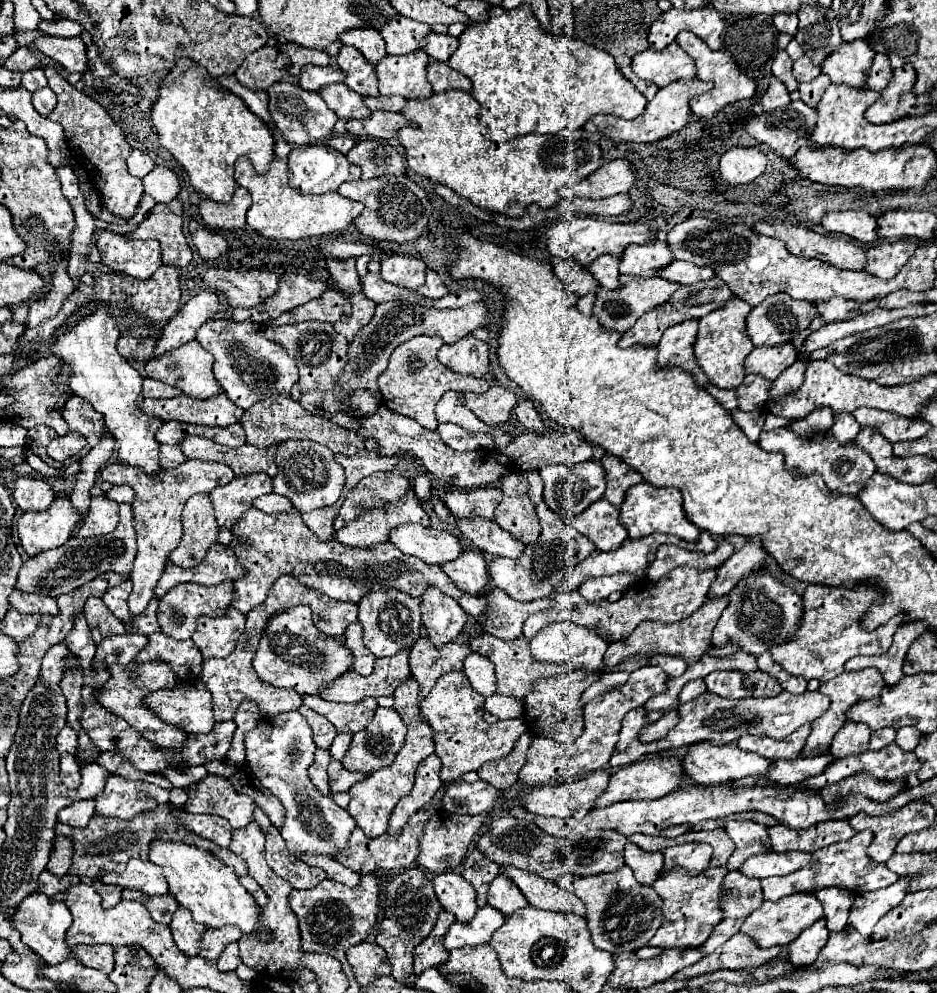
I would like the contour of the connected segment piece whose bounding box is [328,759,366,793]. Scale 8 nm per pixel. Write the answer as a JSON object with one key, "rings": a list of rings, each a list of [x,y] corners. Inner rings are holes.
{"rings":[[[330,759],[328,765],[328,775],[330,775],[330,791],[338,793],[338,791],[348,791],[356,781],[364,779],[364,773],[356,773],[356,771],[348,771],[342,767],[340,761]]]}

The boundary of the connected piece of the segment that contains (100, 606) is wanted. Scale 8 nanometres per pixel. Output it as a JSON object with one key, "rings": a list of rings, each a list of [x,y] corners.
{"rings":[[[90,597],[86,601],[84,607],[84,615],[88,621],[88,627],[92,631],[92,639],[98,645],[102,639],[110,637],[110,635],[124,635],[126,627],[124,621],[120,621],[118,617],[114,617],[110,613],[110,609],[106,609],[106,605],[98,599],[98,597]]]}

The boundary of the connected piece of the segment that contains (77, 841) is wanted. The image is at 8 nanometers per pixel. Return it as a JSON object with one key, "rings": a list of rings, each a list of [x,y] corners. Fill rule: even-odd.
{"rings":[[[158,805],[156,809],[142,813],[142,815],[134,817],[132,821],[120,821],[120,819],[112,819],[112,817],[98,817],[98,815],[94,815],[90,819],[90,825],[84,827],[84,829],[70,827],[70,825],[64,825],[64,823],[58,821],[56,827],[54,827],[54,831],[56,831],[56,835],[72,837],[74,853],[72,853],[72,869],[70,869],[70,873],[84,875],[84,877],[90,877],[90,879],[100,879],[102,873],[112,871],[118,863],[126,863],[132,857],[148,859],[150,843],[154,843],[156,839],[164,839],[164,841],[172,839],[172,841],[178,841],[178,843],[188,843],[188,845],[200,847],[200,849],[210,851],[212,855],[216,855],[224,865],[234,867],[234,871],[236,871],[238,877],[248,873],[244,861],[238,855],[230,853],[230,849],[222,849],[222,847],[210,843],[204,837],[196,837],[194,833],[190,833],[188,829],[184,829],[184,825],[172,815],[172,811],[168,811],[166,805]]]}

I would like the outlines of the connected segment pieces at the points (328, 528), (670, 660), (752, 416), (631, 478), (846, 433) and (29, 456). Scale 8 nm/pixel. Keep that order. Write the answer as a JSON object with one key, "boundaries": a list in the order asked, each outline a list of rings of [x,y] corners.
{"boundaries":[[[[342,499],[326,509],[318,509],[318,511],[310,511],[310,513],[302,513],[302,521],[304,525],[320,539],[320,541],[328,541],[334,535],[334,527],[332,521],[338,513],[338,507],[342,505]]],[[[654,657],[654,663],[658,663],[670,677],[678,677],[686,671],[686,663],[682,663],[682,657]]],[[[740,409],[730,411],[730,417],[734,417],[736,425],[752,439],[754,443],[758,441],[760,433],[762,433],[762,425],[764,425],[764,411],[754,411],[754,413],[744,413]]],[[[606,455],[602,459],[602,465],[604,465],[604,471],[606,471],[606,481],[608,481],[608,487],[606,487],[606,499],[614,505],[614,507],[620,507],[622,501],[624,501],[624,495],[626,491],[636,485],[636,483],[642,483],[642,475],[628,467],[622,459],[618,457],[612,457],[612,455]]],[[[838,413],[838,417],[834,417],[834,425],[830,429],[830,435],[834,435],[836,441],[846,445],[856,439],[858,431],[860,431],[860,425],[854,421],[854,417],[850,413]]],[[[29,448],[25,449],[25,454],[26,454],[26,462],[42,476],[55,477],[55,478],[61,476],[63,468],[55,469],[53,467],[48,466],[38,456],[33,454]]]]}

